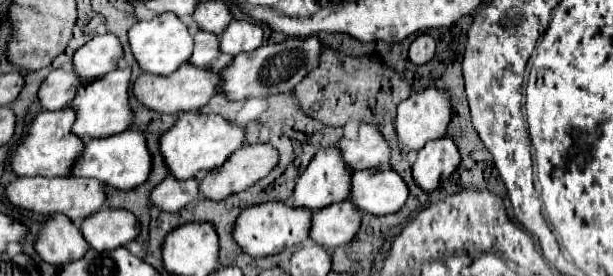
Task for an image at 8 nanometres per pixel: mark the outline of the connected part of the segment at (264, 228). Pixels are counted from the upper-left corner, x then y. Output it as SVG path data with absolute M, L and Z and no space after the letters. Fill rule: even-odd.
M267 202L241 212L233 230L233 238L249 256L271 256L283 252L285 248L309 244L311 238L307 236L307 228L311 228L311 212L307 212L307 208L287 206L283 202Z

